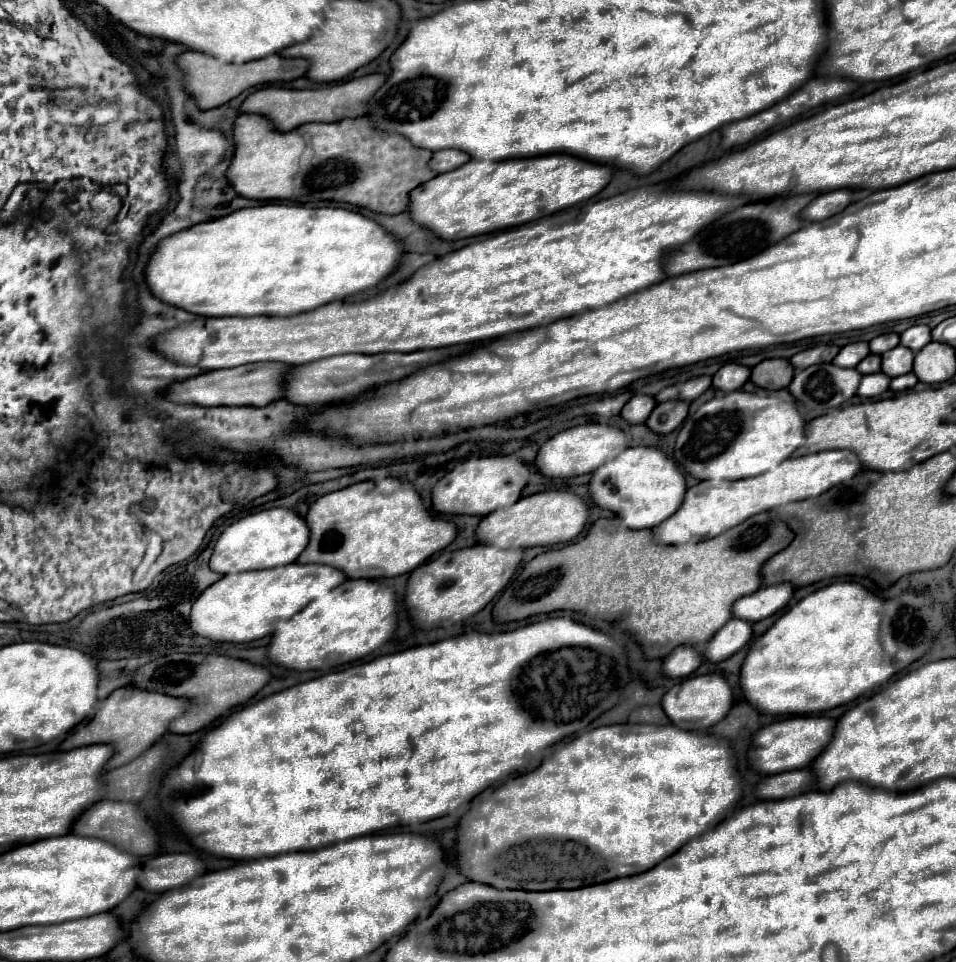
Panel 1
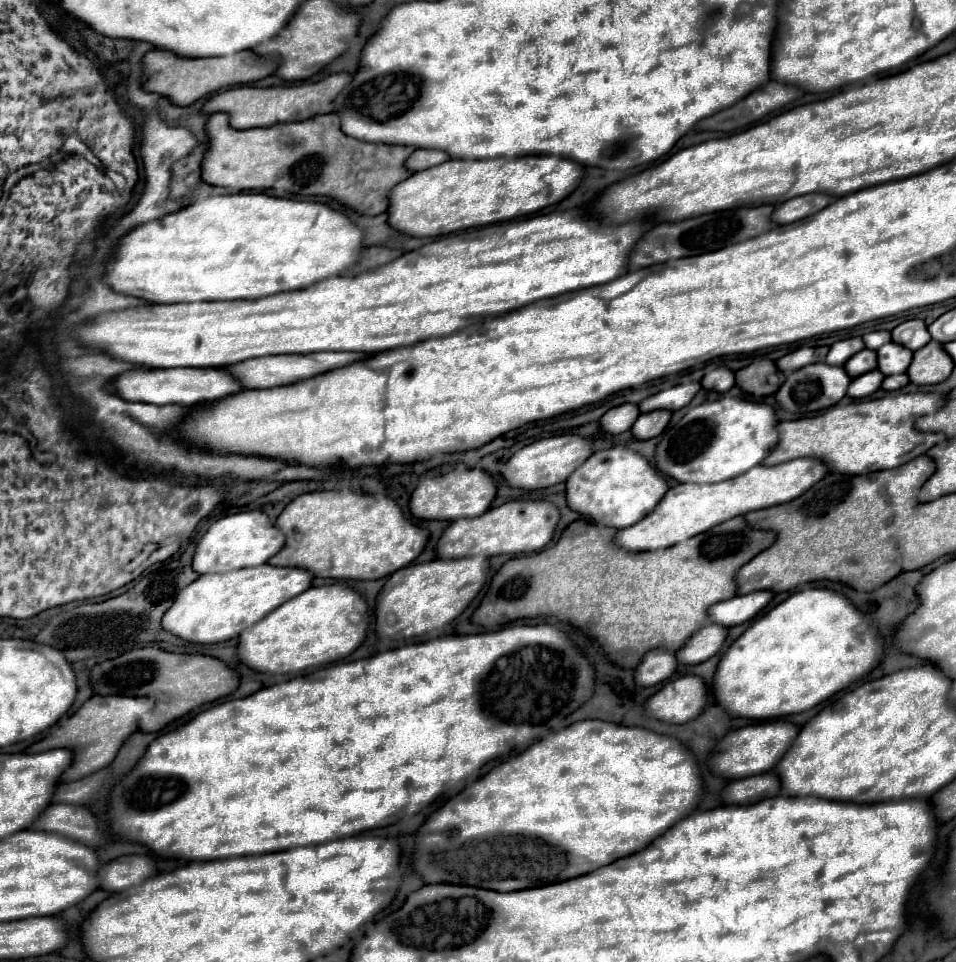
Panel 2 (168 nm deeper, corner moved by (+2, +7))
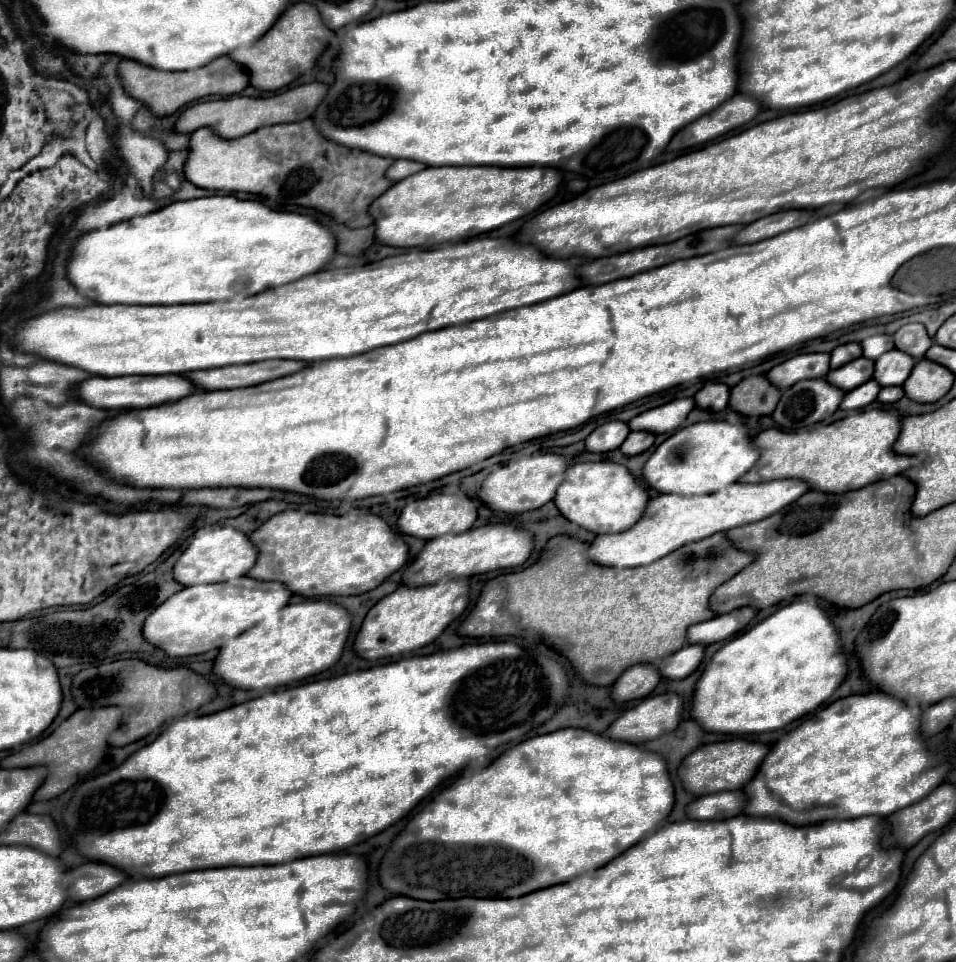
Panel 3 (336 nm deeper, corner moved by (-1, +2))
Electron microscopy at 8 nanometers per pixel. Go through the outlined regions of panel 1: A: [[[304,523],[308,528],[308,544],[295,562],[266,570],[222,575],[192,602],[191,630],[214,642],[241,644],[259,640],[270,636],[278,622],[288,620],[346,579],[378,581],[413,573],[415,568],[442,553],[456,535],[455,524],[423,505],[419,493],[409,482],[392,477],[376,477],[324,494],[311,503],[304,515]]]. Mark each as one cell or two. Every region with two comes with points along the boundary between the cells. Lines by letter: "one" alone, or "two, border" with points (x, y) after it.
A: two, border (295, 562), (303, 564), (319, 563), (334, 567), (343, 574), (345, 579)

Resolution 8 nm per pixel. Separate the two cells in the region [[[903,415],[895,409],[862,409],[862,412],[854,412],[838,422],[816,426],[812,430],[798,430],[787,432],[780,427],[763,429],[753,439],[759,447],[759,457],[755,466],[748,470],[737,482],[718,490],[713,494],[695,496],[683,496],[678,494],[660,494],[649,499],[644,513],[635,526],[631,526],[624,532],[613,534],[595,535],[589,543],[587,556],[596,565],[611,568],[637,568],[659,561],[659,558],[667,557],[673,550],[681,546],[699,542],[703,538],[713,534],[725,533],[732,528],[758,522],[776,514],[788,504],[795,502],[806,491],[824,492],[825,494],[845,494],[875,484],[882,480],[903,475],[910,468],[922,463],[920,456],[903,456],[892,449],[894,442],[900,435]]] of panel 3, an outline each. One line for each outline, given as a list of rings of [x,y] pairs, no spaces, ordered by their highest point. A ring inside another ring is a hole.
[[[862,409],[838,422],[812,430],[787,432],[780,427],[763,429],[753,439],[759,447],[755,466],[737,480],[740,483],[768,482],[772,479],[800,479],[809,490],[825,494],[845,494],[903,475],[922,463],[920,456],[903,456],[892,449],[900,435],[903,415],[895,409]]]
[[[772,479],[760,483],[737,481],[713,494],[695,496],[660,494],[649,499],[644,513],[635,526],[624,532],[595,535],[589,543],[587,556],[592,563],[611,568],[637,568],[649,565],[659,561],[659,558],[667,557],[681,546],[764,520],[795,502],[806,491],[809,491],[807,483],[800,479]]]

